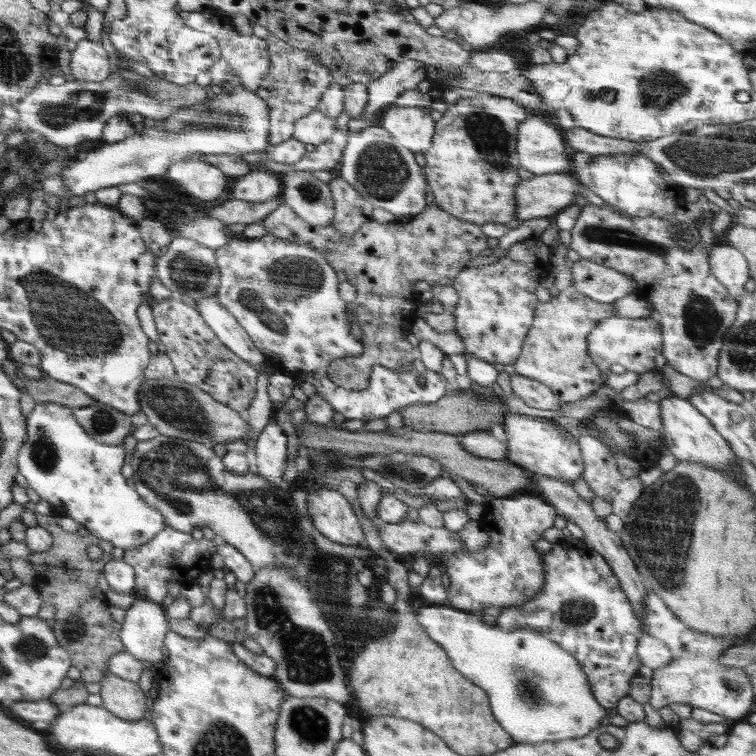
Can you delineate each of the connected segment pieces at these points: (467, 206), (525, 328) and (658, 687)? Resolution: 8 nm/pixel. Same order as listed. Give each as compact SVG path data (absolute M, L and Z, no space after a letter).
M478 93L473 98L460 98L450 105L442 118L435 122L432 146L423 154L426 160L423 172L426 174L435 205L453 217L476 225L483 225L485 222L507 224L514 219L514 187L520 180L518 169L521 167L515 149L518 140L517 128L530 115L531 111L511 98L488 93Z
M530 237L512 244L496 262L475 269L464 267L454 277L451 285L459 296L452 312L454 331L462 338L465 356L474 356L492 365L516 362L540 303L535 295L536 287L543 275L552 274L552 255L552 248L540 238Z
M706 655L676 657L668 664L653 669L649 703L658 711L673 702L690 704L693 708L711 710L735 721L744 720L754 700L751 680L740 668L726 668L718 659Z

